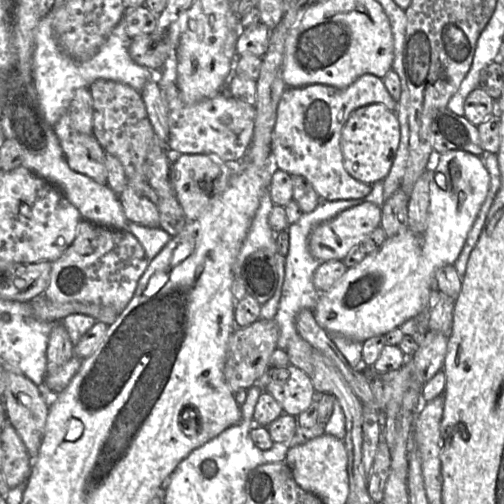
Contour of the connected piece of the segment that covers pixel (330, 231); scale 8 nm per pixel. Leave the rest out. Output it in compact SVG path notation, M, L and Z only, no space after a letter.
M364 202L340 212L330 220L318 224L311 232L309 248L312 256L320 263L343 260L355 247L360 246L368 235L381 224L381 207Z

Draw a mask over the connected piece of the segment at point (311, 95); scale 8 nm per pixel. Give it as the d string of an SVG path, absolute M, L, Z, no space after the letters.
M369 73L361 75L344 89L326 84L286 87L278 104L277 121L272 136L273 167L290 175L305 177L321 200L366 197L371 192L372 185L356 180L343 166L341 133L355 109L372 103L383 104L391 111L397 109L397 102L388 92L383 79Z

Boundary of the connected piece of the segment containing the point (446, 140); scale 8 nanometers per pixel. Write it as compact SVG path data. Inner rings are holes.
M448 107L433 111L431 132L433 149L440 154L451 150L463 150L478 156L484 154L477 126Z

